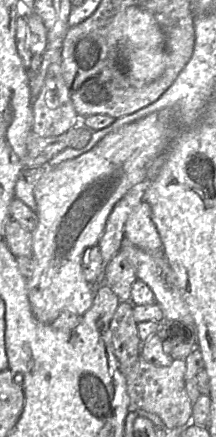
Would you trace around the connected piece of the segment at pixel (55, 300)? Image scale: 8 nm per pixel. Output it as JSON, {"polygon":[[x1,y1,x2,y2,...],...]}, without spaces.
{"polygon":[[157,111,107,134,93,148,76,158,44,167,33,191,38,224,31,232,31,258,34,269,31,277,26,279,32,313,39,322,52,323,66,308,74,310,79,316,83,316,91,308,96,283,89,283,85,279,82,271,82,255,85,249,98,244,115,204,130,188,148,179,149,165,167,150,177,134,178,131,173,131,173,121,169,120,169,112]]}

